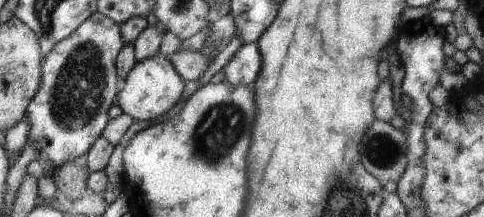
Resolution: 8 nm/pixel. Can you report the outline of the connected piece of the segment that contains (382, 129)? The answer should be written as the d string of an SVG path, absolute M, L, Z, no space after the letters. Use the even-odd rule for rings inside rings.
M374 119L360 137L358 145L362 167L386 183L398 179L406 169L406 135L391 124Z

